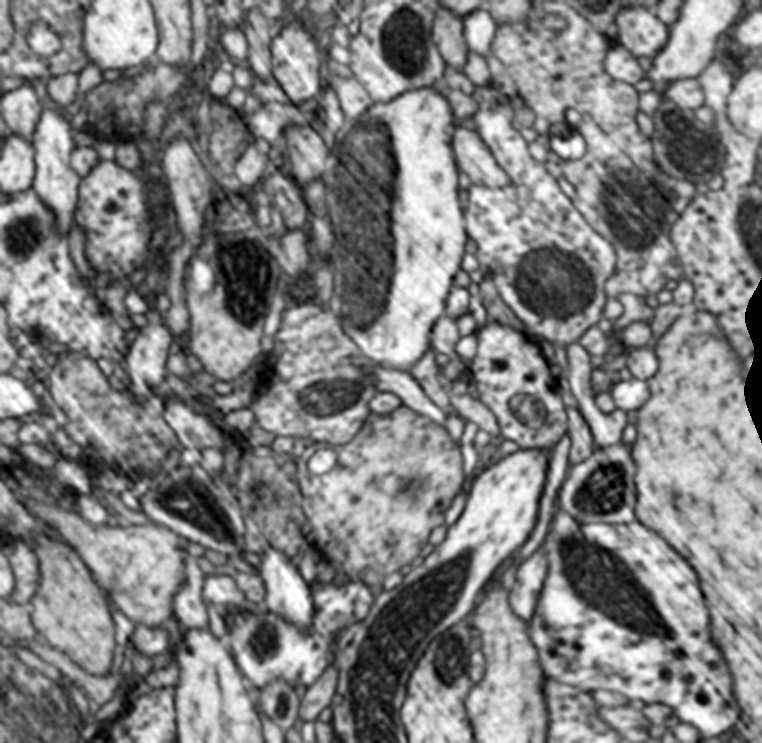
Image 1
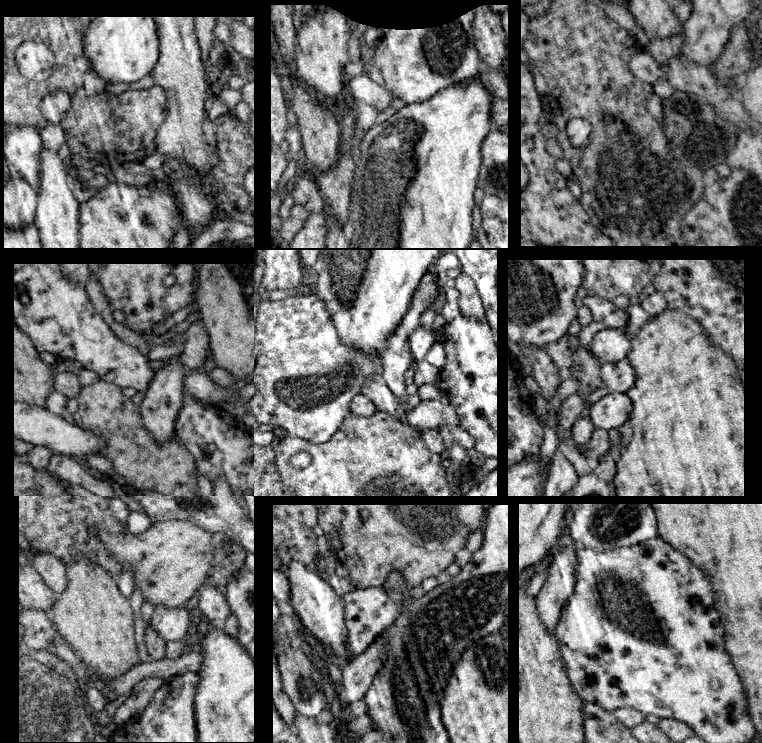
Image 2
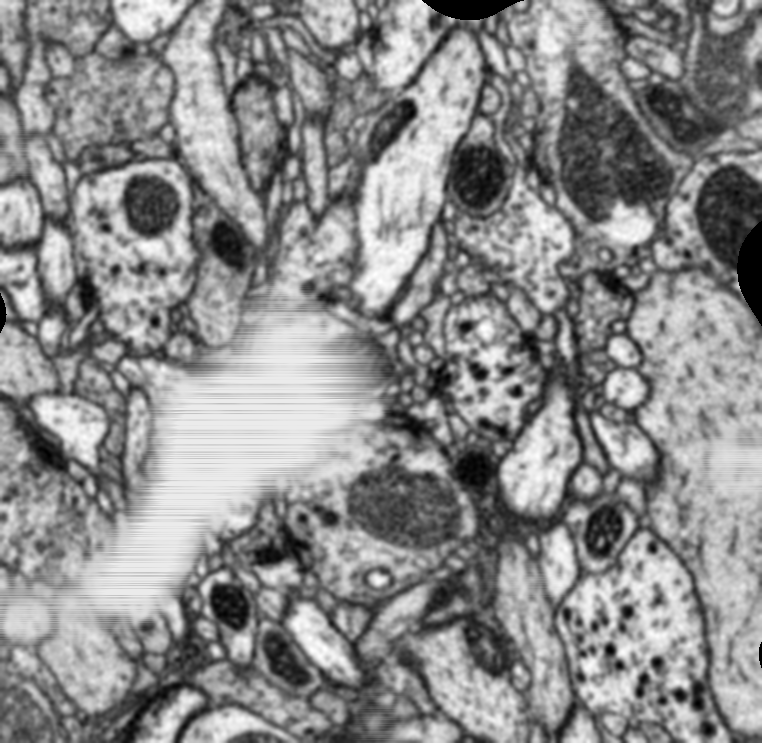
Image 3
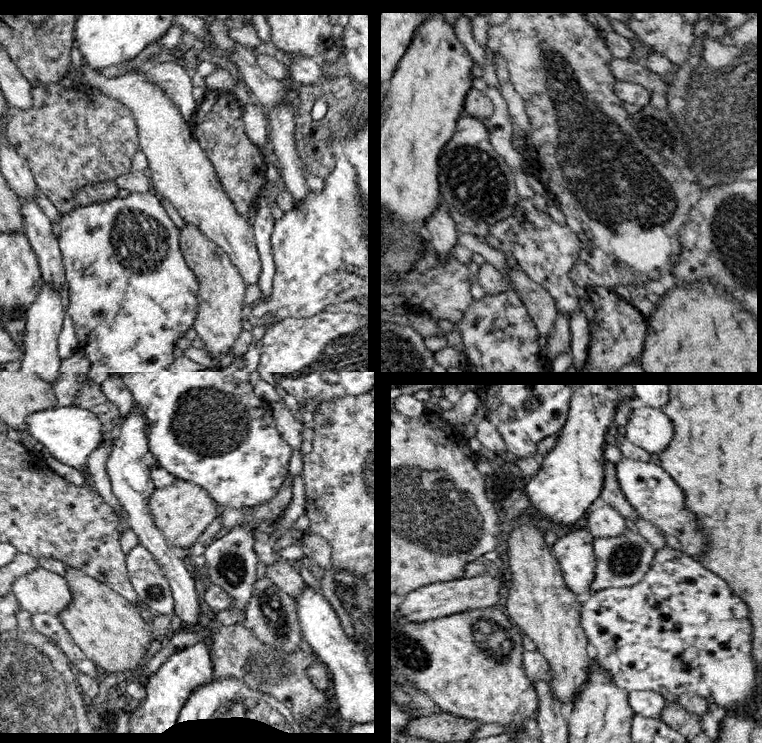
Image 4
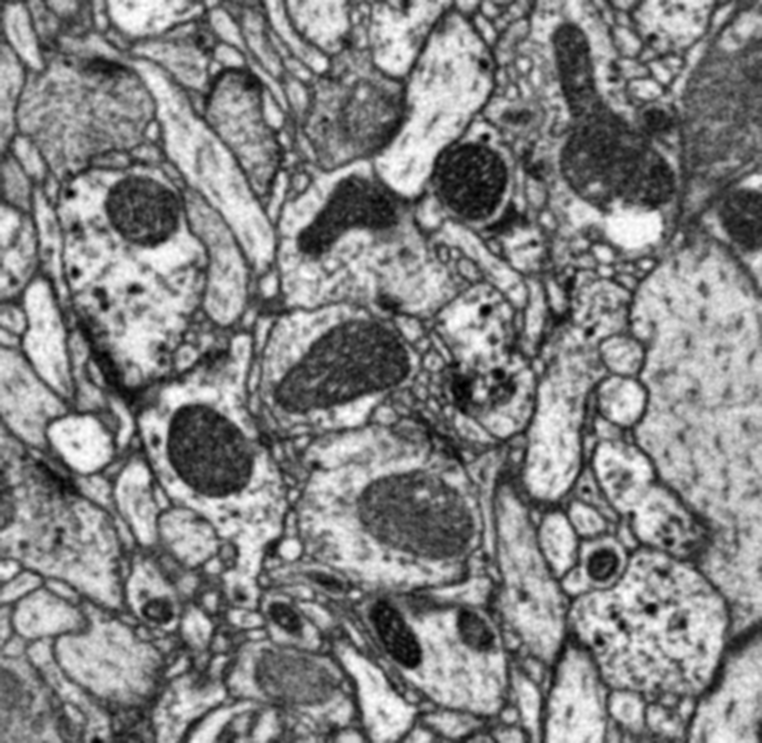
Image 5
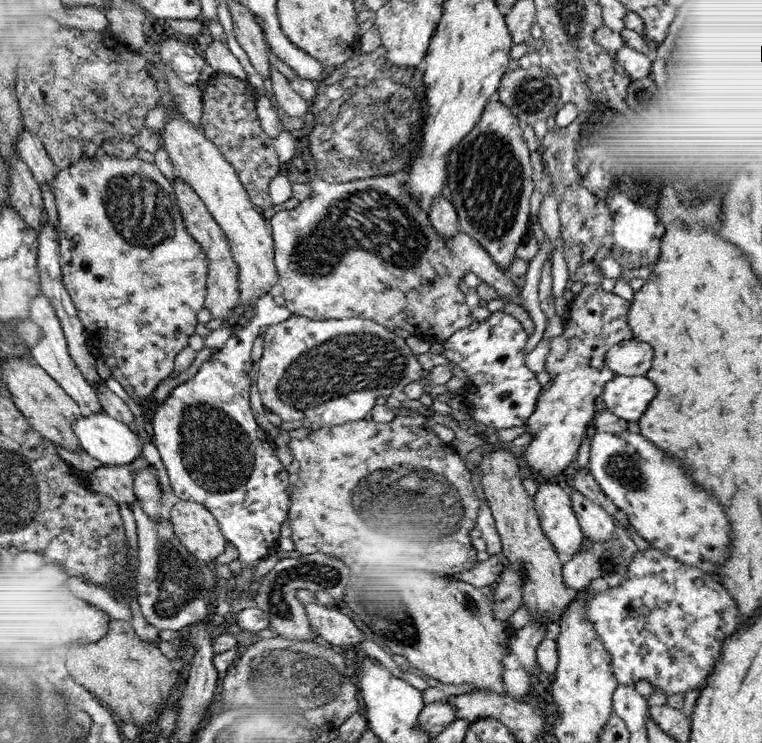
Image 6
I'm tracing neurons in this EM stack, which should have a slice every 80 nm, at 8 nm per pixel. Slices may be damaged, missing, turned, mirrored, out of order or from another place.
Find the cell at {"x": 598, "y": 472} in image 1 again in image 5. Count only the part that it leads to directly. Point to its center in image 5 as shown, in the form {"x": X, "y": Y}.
{"x": 601, "y": 562}

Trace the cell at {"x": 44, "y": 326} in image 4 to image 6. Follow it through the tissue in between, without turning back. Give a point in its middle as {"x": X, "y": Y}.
{"x": 51, "y": 356}

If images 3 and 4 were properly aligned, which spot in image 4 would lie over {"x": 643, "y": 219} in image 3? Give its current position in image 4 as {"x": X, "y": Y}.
{"x": 656, "y": 241}

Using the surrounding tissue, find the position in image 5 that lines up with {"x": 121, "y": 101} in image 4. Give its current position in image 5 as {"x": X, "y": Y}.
{"x": 141, "y": 79}

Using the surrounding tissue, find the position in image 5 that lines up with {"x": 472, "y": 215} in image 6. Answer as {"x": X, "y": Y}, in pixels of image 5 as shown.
{"x": 452, "y": 197}

